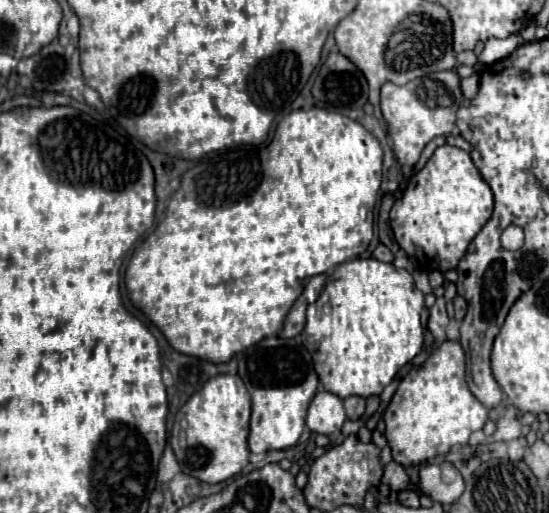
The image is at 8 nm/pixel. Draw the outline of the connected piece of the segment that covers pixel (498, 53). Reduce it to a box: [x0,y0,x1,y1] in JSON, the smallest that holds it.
[480,34,524,64]

